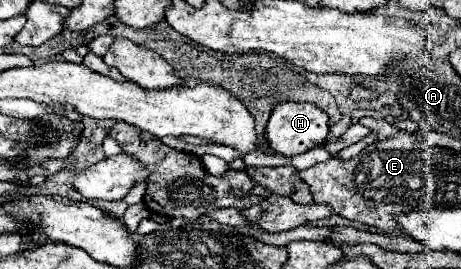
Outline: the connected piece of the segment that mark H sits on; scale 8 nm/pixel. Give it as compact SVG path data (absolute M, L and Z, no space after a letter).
M281 102L271 112L265 130L265 140L277 154L295 156L321 144L327 138L327 134L329 134L329 116L321 108L317 108L311 102Z

